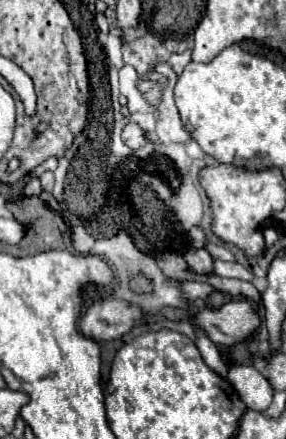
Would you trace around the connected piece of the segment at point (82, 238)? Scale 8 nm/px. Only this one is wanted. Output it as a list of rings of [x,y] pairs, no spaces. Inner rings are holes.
[[[83,224],[73,226],[73,246],[79,254],[87,254],[91,250],[93,242],[95,242],[95,238],[83,228]]]

